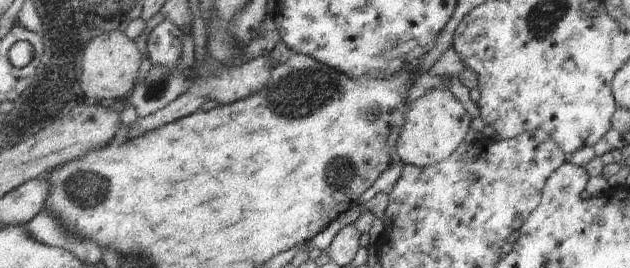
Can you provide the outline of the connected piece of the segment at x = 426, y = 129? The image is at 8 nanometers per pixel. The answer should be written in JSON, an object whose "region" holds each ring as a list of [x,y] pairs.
{"region":[[[445,88],[430,90],[410,104],[411,110],[401,133],[396,151],[405,164],[431,166],[447,160],[465,142],[471,128],[471,116],[465,106]]]}

